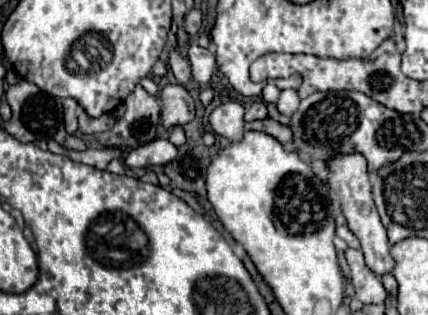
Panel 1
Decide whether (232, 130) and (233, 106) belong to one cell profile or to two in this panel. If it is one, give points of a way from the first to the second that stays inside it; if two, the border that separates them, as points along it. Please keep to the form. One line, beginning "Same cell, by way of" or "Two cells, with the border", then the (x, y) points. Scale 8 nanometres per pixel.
Same cell, by way of (235, 118)

